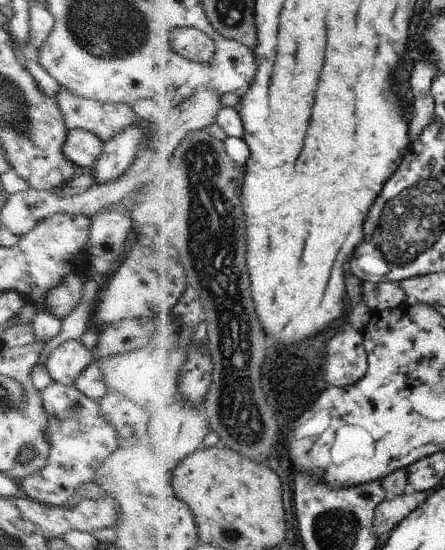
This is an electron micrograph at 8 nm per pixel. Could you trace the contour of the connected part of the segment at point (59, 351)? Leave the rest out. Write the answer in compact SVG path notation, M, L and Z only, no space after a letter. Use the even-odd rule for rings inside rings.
M69 339L52 350L45 367L53 382L74 385L78 376L95 361L93 351L80 339Z

